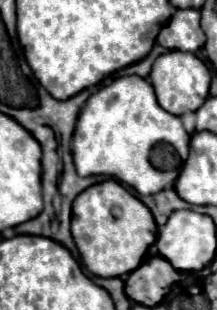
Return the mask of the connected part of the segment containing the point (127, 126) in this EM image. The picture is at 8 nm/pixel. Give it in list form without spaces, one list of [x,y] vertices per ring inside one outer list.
[[[138,75],[118,77],[96,91],[86,101],[72,139],[78,175],[110,175],[140,195],[154,195],[174,187],[176,169],[184,165],[182,159],[188,159],[188,149],[190,135],[184,131],[182,119],[160,109],[152,85]]]

